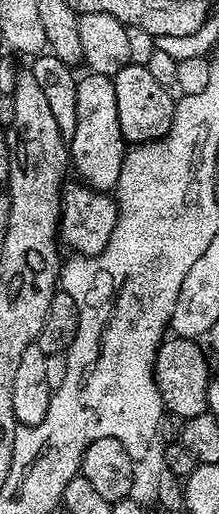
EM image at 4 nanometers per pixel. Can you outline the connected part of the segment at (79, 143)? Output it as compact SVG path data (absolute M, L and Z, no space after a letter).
M87 74L77 82L77 97L75 98L75 134L68 137L67 147L72 171L82 176L84 183L95 192L112 193L119 182L119 170L123 166L123 158L127 151L127 141L119 126L119 106L115 102L115 86L108 76Z

